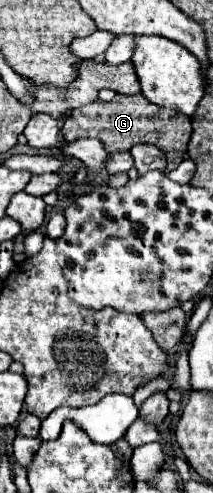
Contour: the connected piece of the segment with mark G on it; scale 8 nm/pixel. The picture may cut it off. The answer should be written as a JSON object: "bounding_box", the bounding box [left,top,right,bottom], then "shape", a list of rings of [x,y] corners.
{"bounding_box":[62,94,192,170],"shape":[[[116,94],[112,102],[94,100],[82,108],[72,110],[70,116],[64,118],[62,136],[68,142],[80,138],[98,138],[106,148],[110,148],[110,152],[126,152],[134,144],[154,144],[166,154],[168,170],[174,170],[184,160],[188,140],[192,136],[192,122],[188,116],[178,114],[176,110],[154,106],[142,94],[136,96]]]}

